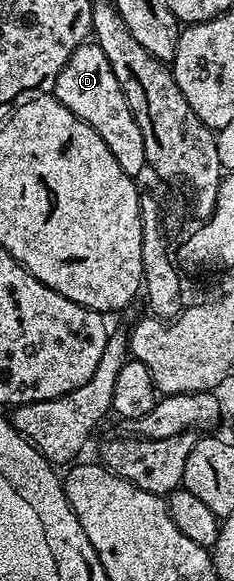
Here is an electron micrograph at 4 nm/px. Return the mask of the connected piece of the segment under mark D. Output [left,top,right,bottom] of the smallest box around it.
[52,43,147,178]

